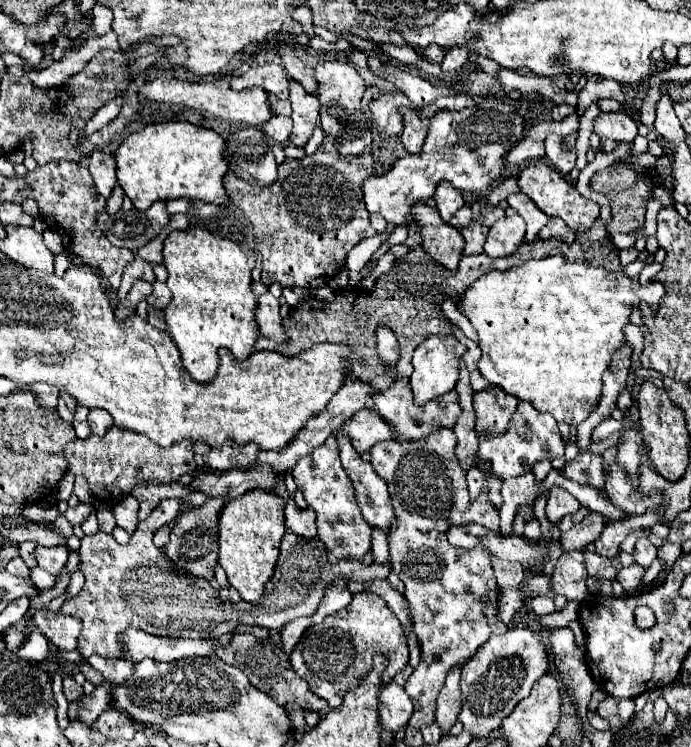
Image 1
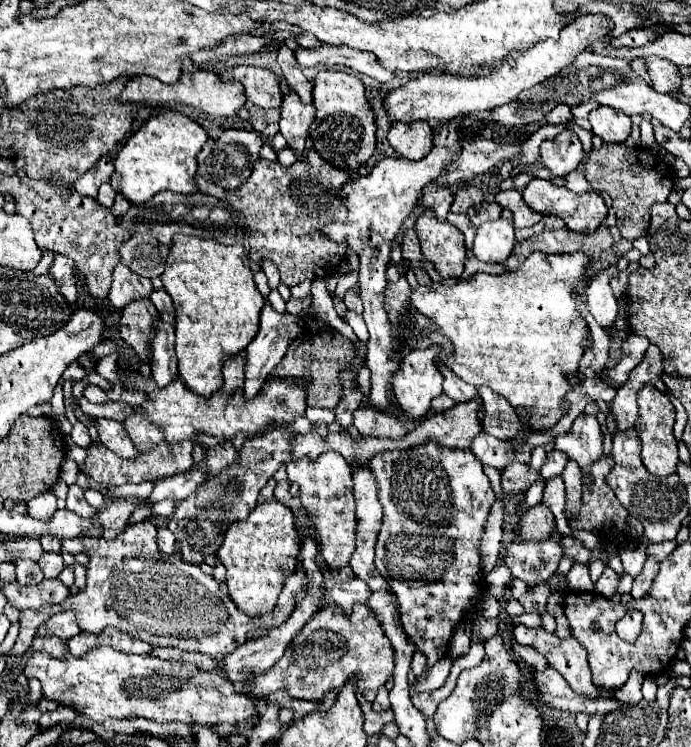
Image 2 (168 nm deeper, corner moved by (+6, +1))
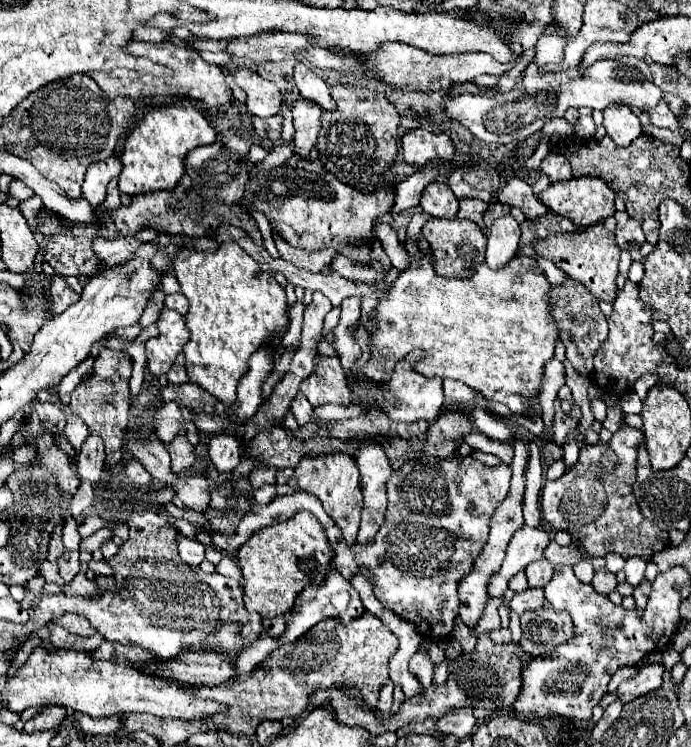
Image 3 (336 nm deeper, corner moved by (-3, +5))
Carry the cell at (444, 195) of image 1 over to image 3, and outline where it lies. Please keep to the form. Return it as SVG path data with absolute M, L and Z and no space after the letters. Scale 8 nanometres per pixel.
M431 183L421 197L421 209L429 213L431 217L443 217L443 219L455 219L459 211L459 201L455 199L453 191L447 183Z

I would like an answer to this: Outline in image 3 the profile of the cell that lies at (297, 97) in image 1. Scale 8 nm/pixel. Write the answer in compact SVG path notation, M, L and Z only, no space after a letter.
M297 99L291 105L293 113L293 125L295 125L295 137L293 137L293 149L299 157L307 157L313 149L317 135L319 135L319 117L321 107L317 103L311 103L307 99Z

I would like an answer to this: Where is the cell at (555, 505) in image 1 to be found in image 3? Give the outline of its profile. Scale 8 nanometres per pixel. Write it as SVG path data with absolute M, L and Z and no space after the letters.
M525 523L519 531L515 531L515 535L509 541L507 555L505 555L505 561L503 561L499 573L495 573L491 577L491 583L487 587L489 595L501 597L507 589L509 579L515 573L523 571L531 561L543 559L543 551L549 543L551 543L551 533L543 523L537 527L531 527Z

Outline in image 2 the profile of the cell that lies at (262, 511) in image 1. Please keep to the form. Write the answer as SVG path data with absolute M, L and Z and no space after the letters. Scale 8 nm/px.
M276 499L254 507L246 521L230 525L218 557L228 571L226 585L232 601L240 611L250 617L258 617L274 609L286 577L298 569L300 545L302 543L294 523L294 513Z

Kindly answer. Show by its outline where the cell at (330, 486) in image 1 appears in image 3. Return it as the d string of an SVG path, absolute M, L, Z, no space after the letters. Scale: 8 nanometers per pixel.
M331 453L321 457L303 457L299 467L293 473L293 483L315 497L321 499L327 515L341 529L347 545L355 543L355 535L359 531L359 511L363 505L363 495L360 487L359 469L355 467L355 459L345 453Z

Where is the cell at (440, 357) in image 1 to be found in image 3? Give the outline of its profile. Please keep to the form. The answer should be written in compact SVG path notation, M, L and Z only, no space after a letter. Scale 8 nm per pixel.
M411 351L403 361L399 361L395 365L393 377L391 381L383 383L377 391L375 391L375 401L377 405L393 419L393 421L401 421L401 423L413 423L413 421L435 421L439 417L441 405L443 405L443 389L437 377L425 377L419 371L415 371L415 363L417 359L421 359L425 353L423 351Z

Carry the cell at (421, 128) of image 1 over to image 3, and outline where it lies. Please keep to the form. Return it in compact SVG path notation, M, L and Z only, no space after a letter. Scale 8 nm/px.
M411 129L401 137L401 143L403 143L403 159L417 167L423 167L431 159L447 161L455 153L449 135L425 129Z

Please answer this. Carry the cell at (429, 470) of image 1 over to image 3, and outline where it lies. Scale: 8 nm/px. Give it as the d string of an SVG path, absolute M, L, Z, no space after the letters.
M471 455L449 459L411 459L401 469L393 471L387 489L389 507L385 523L367 545L347 547L339 535L339 527L331 523L331 517L323 511L319 499L305 491L275 497L267 505L255 505L253 511L241 519L233 537L215 533L211 539L219 551L235 551L251 537L253 531L263 529L277 519L289 519L299 509L307 509L323 525L335 553L333 563L345 579L351 579L361 567L369 567L375 573L375 597L383 603L383 607L395 611L415 627L427 629L425 633L433 641L445 641L453 631L455 617L459 615L459 581L469 575L475 559L487 543L489 519L503 497L507 497L509 479L509 465L501 463L497 467L487 467Z

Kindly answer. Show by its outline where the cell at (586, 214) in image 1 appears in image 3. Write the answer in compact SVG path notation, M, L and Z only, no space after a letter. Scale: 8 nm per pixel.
M577 177L577 179L569 179L567 183L551 183L549 189L545 189L539 195L539 201L551 209L553 213L565 215L567 219L571 219L575 223L575 227L587 227L587 225L595 225L595 223L603 223L607 217L611 217L615 213L615 193L607 187L607 183L599 177Z

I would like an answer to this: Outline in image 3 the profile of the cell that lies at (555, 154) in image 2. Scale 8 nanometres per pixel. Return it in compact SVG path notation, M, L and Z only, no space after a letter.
M549 153L541 167L539 167L545 175L549 175L549 179L555 183L555 181L569 181L573 175L571 175L571 165L569 165L569 159L567 155L563 153Z

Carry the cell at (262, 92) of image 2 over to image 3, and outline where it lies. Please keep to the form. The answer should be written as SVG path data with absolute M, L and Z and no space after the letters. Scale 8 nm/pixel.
M235 67L235 83L247 93L247 109L257 117L271 117L281 111L283 95L273 81L263 79L251 67Z

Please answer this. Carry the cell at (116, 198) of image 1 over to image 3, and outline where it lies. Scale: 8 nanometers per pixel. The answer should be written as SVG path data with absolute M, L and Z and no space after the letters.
M113 179L107 187L107 199L103 203L103 207L119 207L121 205L121 199L119 199L119 189L117 189L117 179Z

